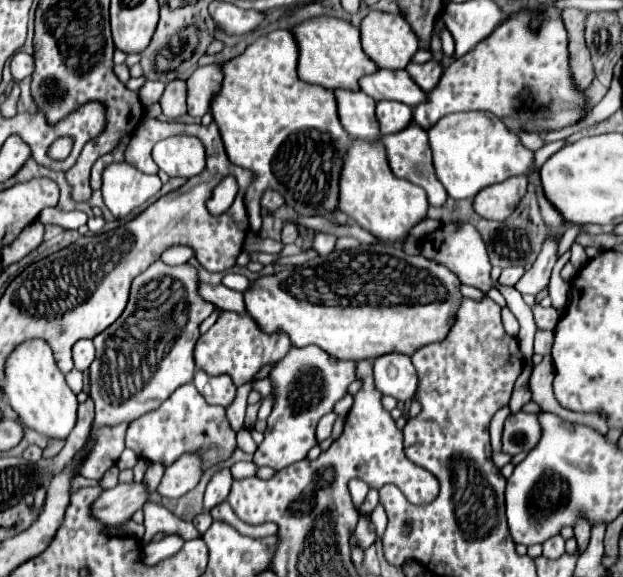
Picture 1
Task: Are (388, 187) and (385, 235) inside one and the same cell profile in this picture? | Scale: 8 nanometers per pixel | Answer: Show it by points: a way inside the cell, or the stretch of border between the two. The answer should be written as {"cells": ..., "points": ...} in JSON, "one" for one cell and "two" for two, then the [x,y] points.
{"cells":"one","points":[[379,195],[381,226]]}

